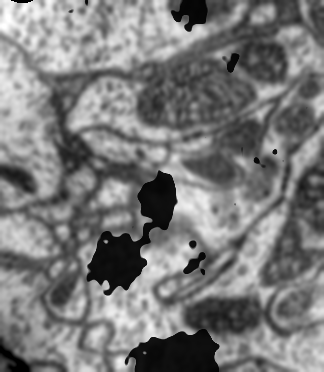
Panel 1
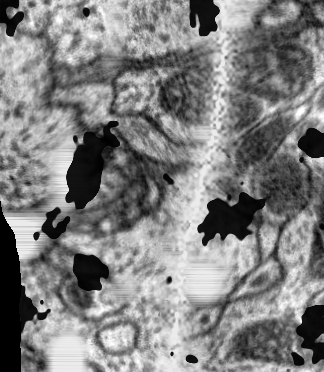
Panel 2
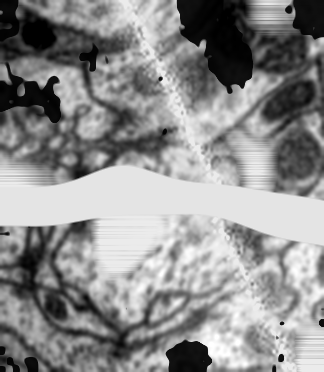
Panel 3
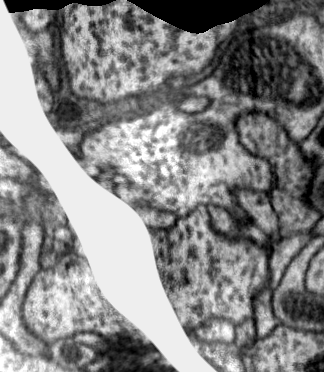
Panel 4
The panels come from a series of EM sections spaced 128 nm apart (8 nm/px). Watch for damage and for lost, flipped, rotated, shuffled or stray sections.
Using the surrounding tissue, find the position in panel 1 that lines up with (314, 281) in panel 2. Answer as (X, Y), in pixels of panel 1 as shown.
(297, 273)

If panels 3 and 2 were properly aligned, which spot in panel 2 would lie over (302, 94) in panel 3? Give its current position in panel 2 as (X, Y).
(299, 120)

